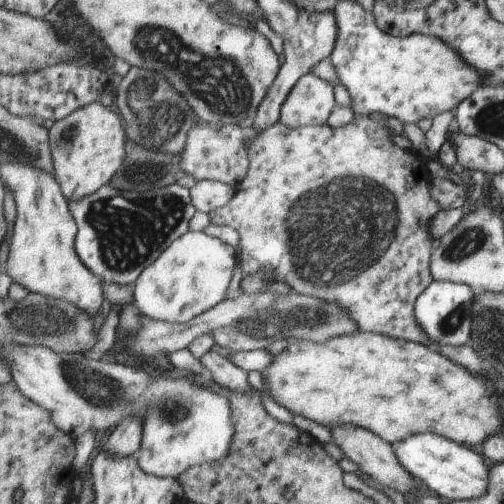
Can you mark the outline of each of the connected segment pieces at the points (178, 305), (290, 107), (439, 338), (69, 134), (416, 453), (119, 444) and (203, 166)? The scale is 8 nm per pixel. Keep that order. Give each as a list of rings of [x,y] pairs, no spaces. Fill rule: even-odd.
[[[204,231],[188,232],[143,271],[135,282],[135,302],[141,315],[156,321],[190,323],[225,298],[238,264],[237,248]]]
[[[307,73],[289,93],[279,121],[291,128],[325,124],[337,105],[333,84]]]
[[[434,280],[417,298],[414,314],[418,325],[430,336],[432,344],[459,346],[468,344],[470,314],[475,292],[466,284]]]
[[[100,101],[92,102],[69,116],[54,121],[50,128],[50,143],[55,176],[67,199],[82,199],[111,182],[128,155],[125,152],[125,128],[119,113],[103,106]]]
[[[421,433],[391,445],[402,467],[417,481],[423,481],[433,495],[444,502],[471,500],[482,496],[488,486],[488,473],[483,457],[466,445],[441,435]]]
[[[135,415],[126,416],[112,431],[103,449],[114,457],[136,455],[142,445],[144,420]]]
[[[199,121],[194,129],[188,134],[186,148],[183,150],[181,166],[188,174],[198,180],[216,180],[236,186],[245,180],[250,169],[250,152],[245,145],[245,129],[239,125],[221,125],[220,128],[213,124]]]

